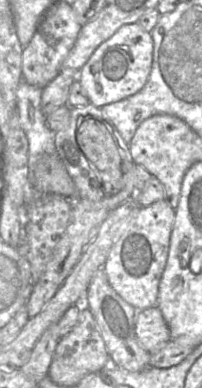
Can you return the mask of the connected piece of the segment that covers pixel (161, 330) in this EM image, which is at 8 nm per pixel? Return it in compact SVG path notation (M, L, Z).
M157 305L138 311L135 332L140 344L149 353L164 347L172 339L169 326Z

